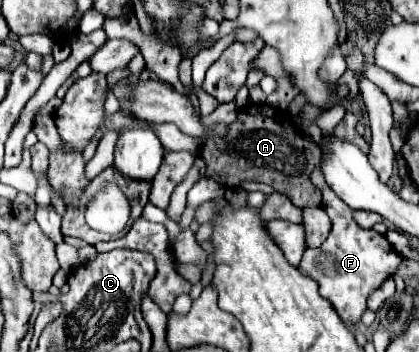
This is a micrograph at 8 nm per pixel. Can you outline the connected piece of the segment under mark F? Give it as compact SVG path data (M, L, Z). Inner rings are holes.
M331 189L323 191L323 209L333 221L331 235L319 249L307 249L299 263L299 271L319 283L319 293L325 297L345 323L357 323L367 309L367 297L381 287L381 283L393 275L401 263L397 251L389 245L385 235L373 229L361 229L353 221L353 210L349 209Z

